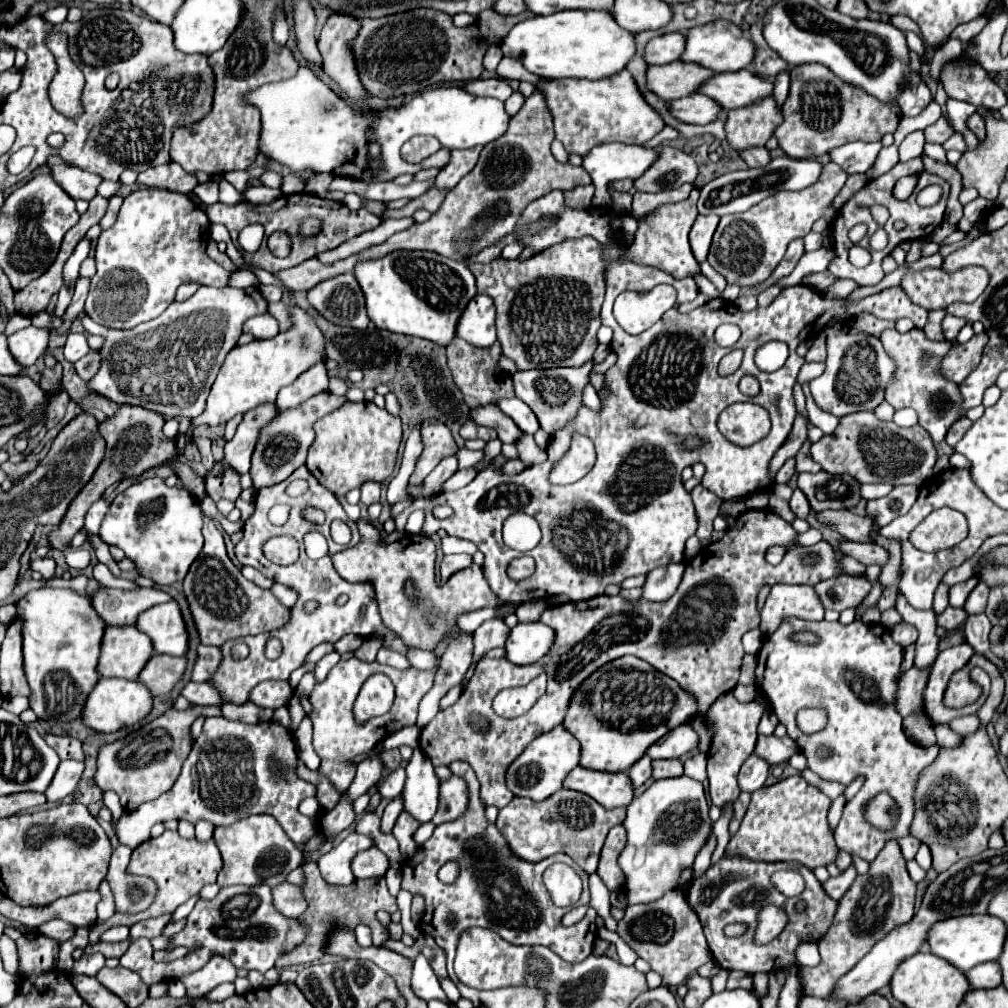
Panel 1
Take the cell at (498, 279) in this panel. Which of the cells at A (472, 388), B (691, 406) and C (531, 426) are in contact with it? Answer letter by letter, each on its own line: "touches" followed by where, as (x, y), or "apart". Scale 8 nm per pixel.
A: touches (501, 346)
B: touches (603, 258)
C: apart

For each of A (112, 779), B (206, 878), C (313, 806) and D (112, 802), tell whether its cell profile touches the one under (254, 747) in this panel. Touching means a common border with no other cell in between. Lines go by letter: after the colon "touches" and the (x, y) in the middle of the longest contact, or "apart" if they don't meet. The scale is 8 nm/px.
A: touches (169, 789)
B: touches (141, 843)
C: touches (304, 814)
D: touches (117, 819)

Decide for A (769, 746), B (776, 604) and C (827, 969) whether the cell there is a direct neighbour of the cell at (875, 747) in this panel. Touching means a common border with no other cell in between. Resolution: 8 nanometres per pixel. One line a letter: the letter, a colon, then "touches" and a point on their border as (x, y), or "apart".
A: touches (793, 741)
B: touches (793, 618)
C: touches (882, 848)

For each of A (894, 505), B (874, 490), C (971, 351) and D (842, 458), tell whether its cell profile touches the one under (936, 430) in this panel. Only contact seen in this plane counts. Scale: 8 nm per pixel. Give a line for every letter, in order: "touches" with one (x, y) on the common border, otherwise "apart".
A: apart
B: apart
C: touches (940, 369)
D: touches (928, 433)

